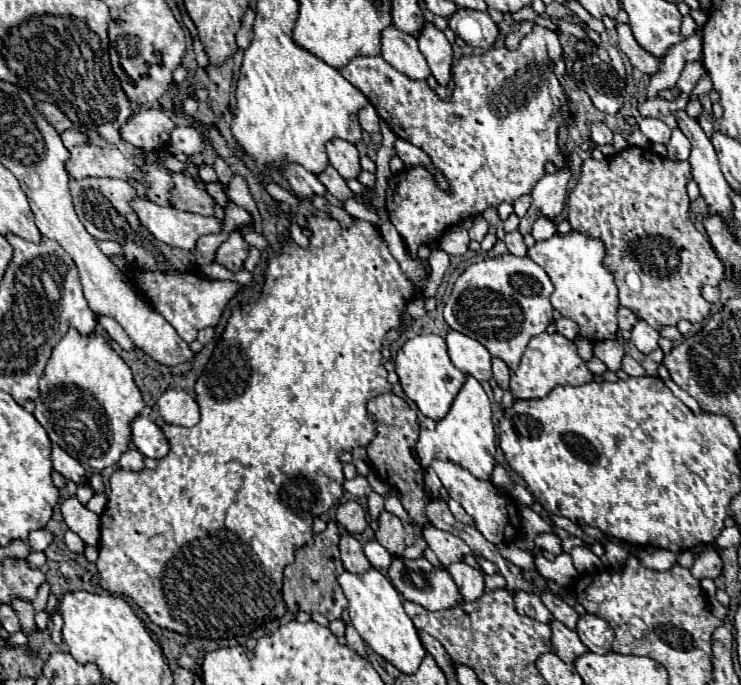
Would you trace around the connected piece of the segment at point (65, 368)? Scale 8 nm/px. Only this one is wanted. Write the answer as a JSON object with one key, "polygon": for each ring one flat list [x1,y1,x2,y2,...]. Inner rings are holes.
{"polygon":[[70,329,54,347,46,373,40,379,34,417,54,445,62,447,82,465,102,471,116,465,120,455,130,449,130,425,142,409,144,401,132,379,132,371,108,341,94,333,82,337]]}

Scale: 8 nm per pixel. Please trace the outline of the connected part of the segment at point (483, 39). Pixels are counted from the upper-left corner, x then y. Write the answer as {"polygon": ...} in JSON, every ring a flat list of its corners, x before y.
{"polygon":[[458,9,448,19,448,27,472,47,490,49,498,37,498,27,490,15,474,9]]}

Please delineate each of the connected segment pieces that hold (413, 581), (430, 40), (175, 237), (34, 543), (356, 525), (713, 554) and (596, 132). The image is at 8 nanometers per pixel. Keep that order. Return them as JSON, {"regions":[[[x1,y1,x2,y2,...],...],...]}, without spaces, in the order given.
{"regions":[[[394,557,388,567,388,579,404,599,408,599,416,605,422,605,428,611,442,611,442,609,454,607,456,603,462,603,462,597,458,593,458,587,454,585,450,573,446,569,434,567,428,559]],[[432,23,424,25,422,33,418,35,418,43,420,43,420,51,426,57,434,79,446,87,450,83,452,45,444,37,444,33,438,31]],[[140,197,134,199,134,211,156,239,180,249,194,249,198,237,222,231,222,223,214,215,202,217,176,207,160,207]],[[38,529,38,531,32,531,30,537,28,537,28,545,30,545,30,551,44,551,50,543,52,543,52,533,48,529]],[[348,501,348,503,340,505,340,507,336,509,336,521,338,521,350,535,362,533,364,527,368,525,366,513,364,513,364,509,362,509,356,501]],[[714,549,702,551,690,571,696,579,706,579,706,577,716,579,722,573,722,559,720,559,718,551,714,551]],[[592,123,592,141,596,145,612,145,612,131,604,123]]]}

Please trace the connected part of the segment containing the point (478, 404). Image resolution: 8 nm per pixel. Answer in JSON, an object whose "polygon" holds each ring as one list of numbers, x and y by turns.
{"polygon":[[466,377,464,387,456,395,448,415,436,423,434,431,420,429,418,443,414,447,420,465,428,467,430,461,434,459,444,459,458,463,466,471,470,471,478,479,490,479,492,467,494,467,494,425,492,425,492,411,490,411,490,401,488,395,484,393,482,385,474,377]]}

